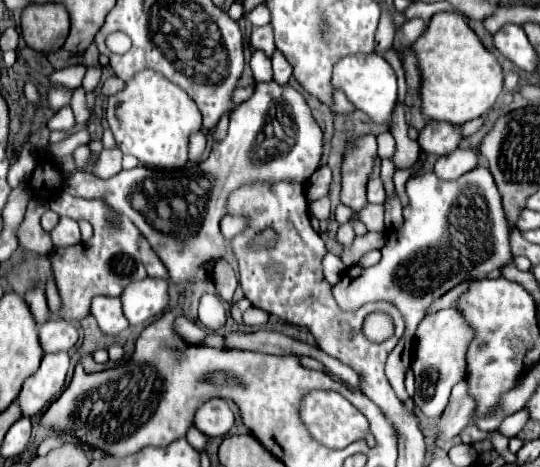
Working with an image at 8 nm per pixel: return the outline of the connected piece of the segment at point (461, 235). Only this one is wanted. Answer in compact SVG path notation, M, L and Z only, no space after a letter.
M476 166L458 180L440 182L434 172L422 172L408 180L406 192L410 206L404 208L406 224L400 230L389 230L382 260L376 266L346 270L344 278L332 288L342 310L356 310L366 302L388 300L406 320L406 330L386 362L386 376L400 400L406 400L404 374L412 362L414 332L426 316L426 308L468 278L484 278L492 270L500 270L512 262L508 246L508 226L500 204L494 178L486 166Z

